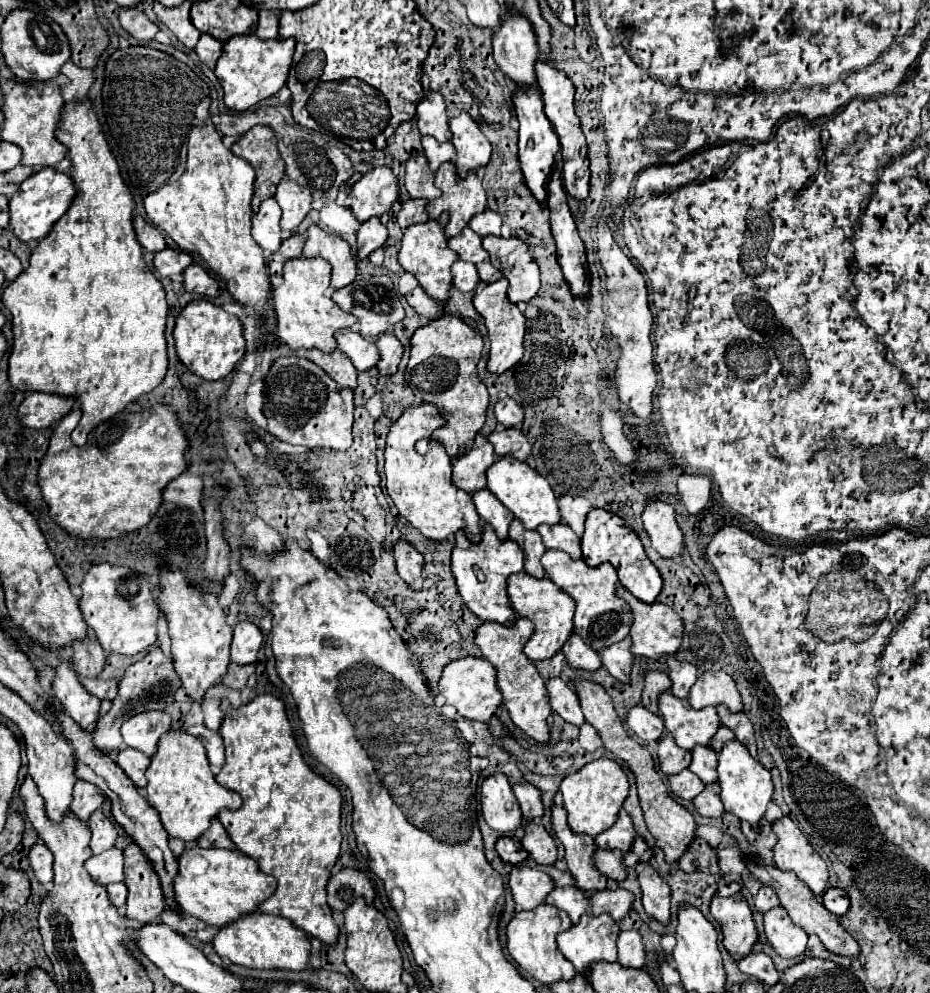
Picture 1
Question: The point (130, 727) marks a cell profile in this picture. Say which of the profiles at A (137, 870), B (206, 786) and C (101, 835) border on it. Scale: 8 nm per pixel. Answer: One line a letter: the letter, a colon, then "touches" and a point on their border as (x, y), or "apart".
A: apart
B: touches (158, 740)
C: apart

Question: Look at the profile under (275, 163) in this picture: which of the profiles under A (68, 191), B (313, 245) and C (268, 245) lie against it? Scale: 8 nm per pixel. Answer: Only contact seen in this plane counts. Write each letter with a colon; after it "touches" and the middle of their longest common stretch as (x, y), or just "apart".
A: apart
B: apart
C: touches (261, 203)

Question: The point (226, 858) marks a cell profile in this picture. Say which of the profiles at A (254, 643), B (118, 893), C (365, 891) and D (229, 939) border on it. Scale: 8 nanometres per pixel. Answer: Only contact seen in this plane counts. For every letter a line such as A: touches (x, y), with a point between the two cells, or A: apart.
A: apart
B: apart
C: apart
D: touches (237, 918)

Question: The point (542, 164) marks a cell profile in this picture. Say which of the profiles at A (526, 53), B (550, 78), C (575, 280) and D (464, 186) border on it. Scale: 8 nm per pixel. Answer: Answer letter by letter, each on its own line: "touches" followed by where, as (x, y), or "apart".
A: touches (526, 89)
B: touches (549, 119)
C: touches (547, 183)
D: apart

